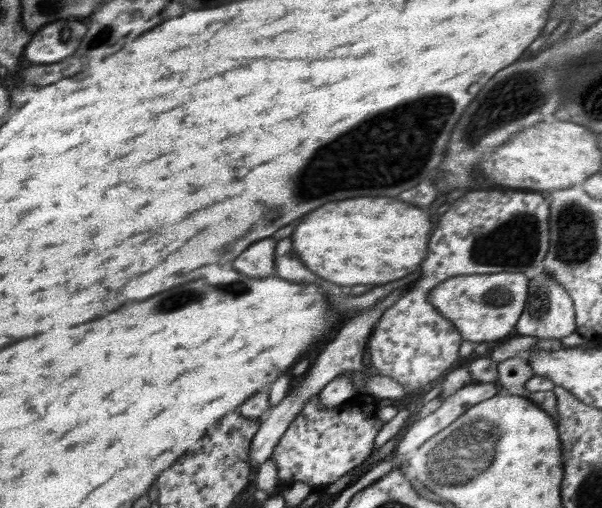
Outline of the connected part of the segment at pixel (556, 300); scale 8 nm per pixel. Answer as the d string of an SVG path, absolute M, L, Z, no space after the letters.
M546 272L539 273L529 280L528 297L524 306L523 313L517 321L516 328L520 336L536 336L539 339L562 339L576 332L575 311L573 299L570 294L559 286L555 280L549 278Z

